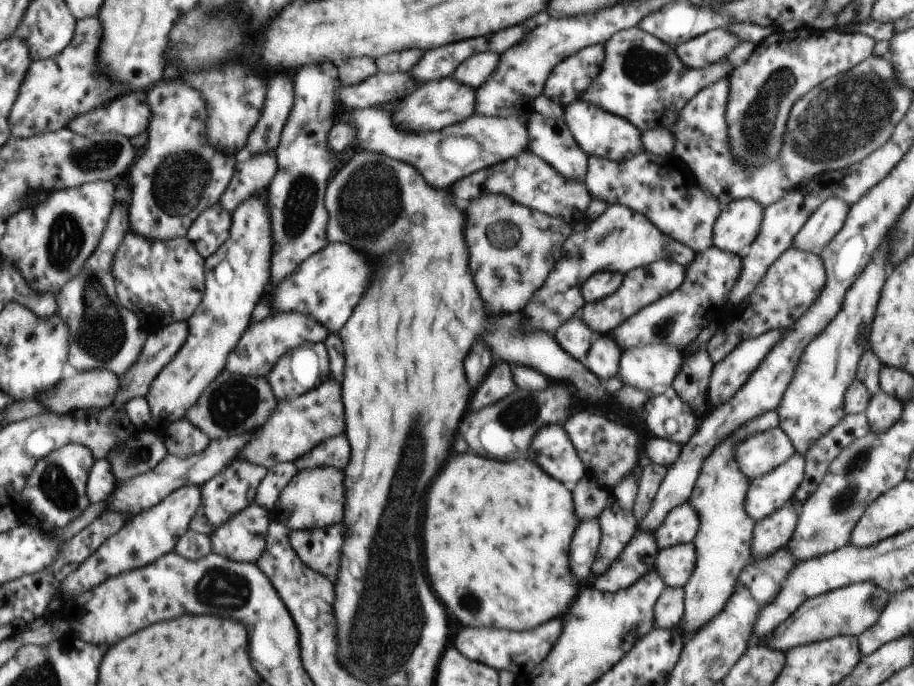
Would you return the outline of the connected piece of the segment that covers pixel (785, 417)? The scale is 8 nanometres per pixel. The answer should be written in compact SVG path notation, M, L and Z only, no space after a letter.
M895 226L891 229L891 232L887 235L887 238L883 241L883 244L879 247L878 252L872 257L872 260L868 263L868 266L864 269L864 272L852 283L852 286L847 290L847 293L844 297L844 302L842 303L841 311L830 321L830 324L820 333L808 346L805 346L804 352L798 361L796 370L794 371L794 376L786 389L786 392L783 394L782 400L780 401L779 408L776 412L779 414L779 427L790 437L792 444L794 445L795 452L800 453L804 456L809 448L817 442L818 439L821 439L831 428L834 428L838 422L844 420L846 417L845 410L843 409L845 392L846 389L850 386L850 383L857 378L857 368L861 356L864 354L864 351L869 348L869 334L871 329L871 324L874 320L874 315L876 312L876 304L878 304L878 298L880 298L882 287L884 286L886 277L892 268L892 264L889 262L889 238L893 235L893 230Z

